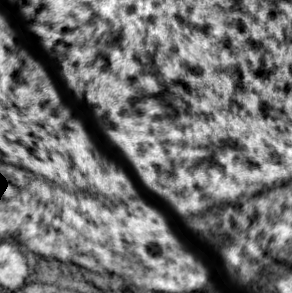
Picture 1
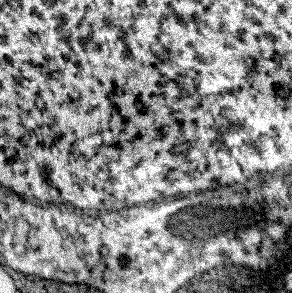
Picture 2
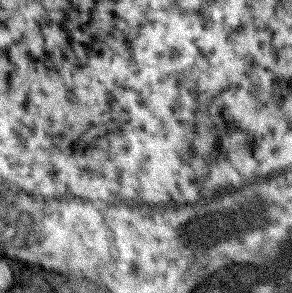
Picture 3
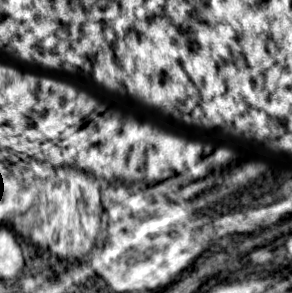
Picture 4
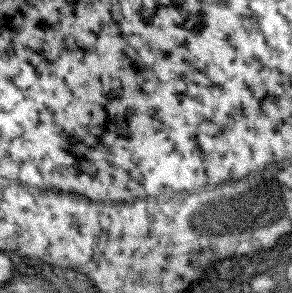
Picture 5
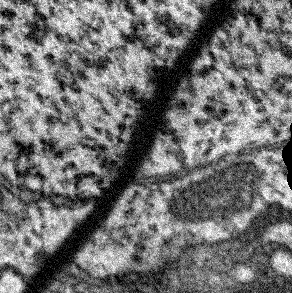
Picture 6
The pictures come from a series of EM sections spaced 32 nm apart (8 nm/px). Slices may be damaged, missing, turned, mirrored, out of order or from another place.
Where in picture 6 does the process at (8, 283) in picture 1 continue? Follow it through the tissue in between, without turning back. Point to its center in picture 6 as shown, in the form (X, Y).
(11, 290)

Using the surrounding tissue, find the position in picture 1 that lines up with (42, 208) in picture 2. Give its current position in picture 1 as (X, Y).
(69, 192)

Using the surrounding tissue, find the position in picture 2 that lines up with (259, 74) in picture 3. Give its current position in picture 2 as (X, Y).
(261, 78)

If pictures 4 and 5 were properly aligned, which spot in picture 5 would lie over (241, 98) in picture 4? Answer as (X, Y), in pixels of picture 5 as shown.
(252, 59)

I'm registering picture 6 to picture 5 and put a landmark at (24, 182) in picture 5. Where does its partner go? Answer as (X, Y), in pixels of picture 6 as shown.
(49, 198)

